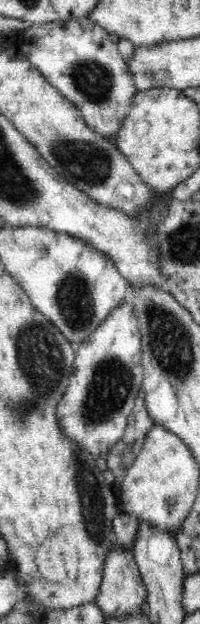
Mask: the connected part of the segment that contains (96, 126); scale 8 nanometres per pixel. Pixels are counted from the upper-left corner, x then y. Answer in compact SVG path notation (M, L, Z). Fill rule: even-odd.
M89 17L69 18L65 21L47 22L41 25L29 27L24 32L21 44L16 50L25 59L31 61L31 65L37 67L43 77L51 83L67 100L77 105L85 123L91 130L99 135L117 134L121 130L121 124L125 122L133 96L137 94L137 87L133 81L133 73L129 71L129 65L121 57L118 44L111 41L110 32Z

